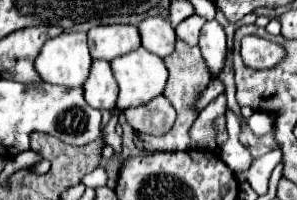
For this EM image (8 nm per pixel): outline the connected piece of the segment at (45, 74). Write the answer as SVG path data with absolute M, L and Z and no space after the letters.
M61 33L41 47L35 71L45 83L83 87L89 77L91 55L85 33Z

